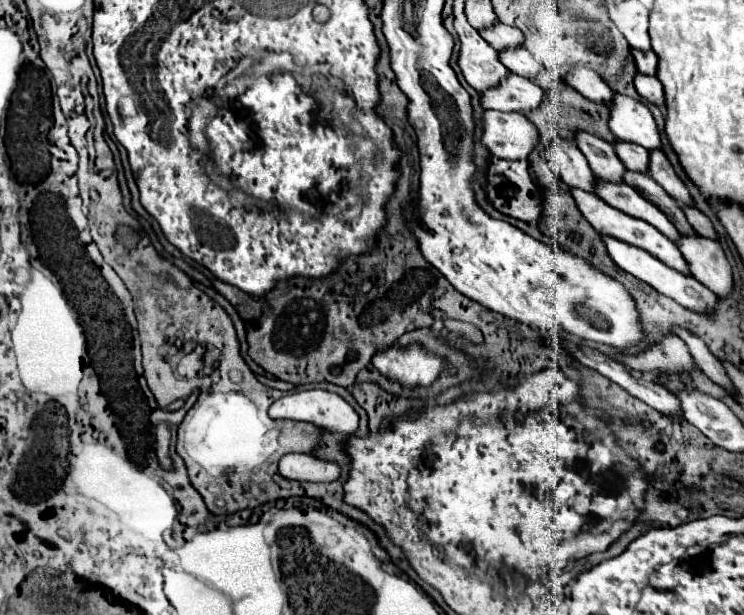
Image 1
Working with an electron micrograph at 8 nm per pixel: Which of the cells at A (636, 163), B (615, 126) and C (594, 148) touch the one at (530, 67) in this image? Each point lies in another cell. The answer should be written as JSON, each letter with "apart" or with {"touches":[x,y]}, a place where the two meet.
{"A":"apart","B":"apart","C":"apart"}

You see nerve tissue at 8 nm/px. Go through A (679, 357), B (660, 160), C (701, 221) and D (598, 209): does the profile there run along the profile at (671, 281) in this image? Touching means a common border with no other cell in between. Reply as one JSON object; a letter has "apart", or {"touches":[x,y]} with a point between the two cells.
{"A":"apart","B":"apart","C":"apart","D":{"touches":[644,250]}}

